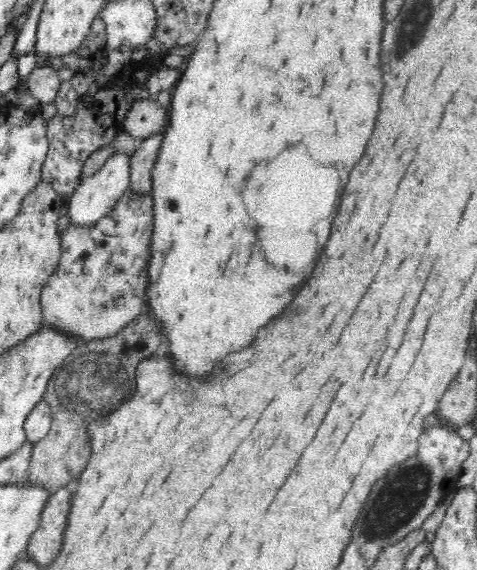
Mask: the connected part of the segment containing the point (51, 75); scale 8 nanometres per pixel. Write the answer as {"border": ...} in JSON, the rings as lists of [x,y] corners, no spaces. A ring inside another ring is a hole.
{"border":[[[40,62],[29,74],[29,91],[40,104],[55,104],[62,82],[55,67]]]}

